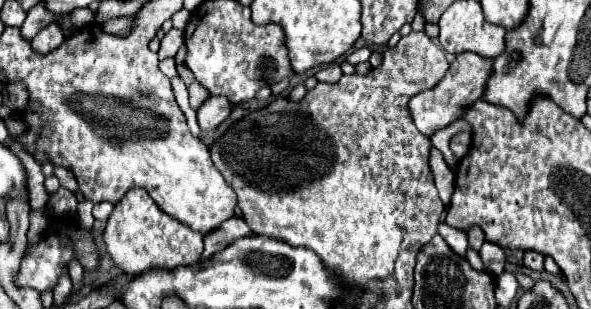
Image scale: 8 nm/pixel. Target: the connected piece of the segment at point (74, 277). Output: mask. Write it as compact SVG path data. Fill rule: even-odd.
M77 258L70 262L69 274L73 283L72 292L79 291L82 284L83 268Z

